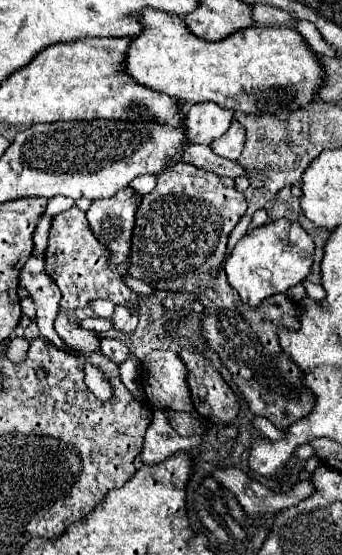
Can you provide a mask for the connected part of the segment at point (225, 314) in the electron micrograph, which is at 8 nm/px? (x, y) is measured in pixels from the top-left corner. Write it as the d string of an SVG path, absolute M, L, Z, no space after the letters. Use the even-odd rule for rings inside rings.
M182 160L178 164L170 164L166 172L158 174L156 188L138 204L134 232L132 232L128 274L132 278L146 282L154 290L170 290L176 294L184 292L196 296L196 300L204 306L204 316L200 318L202 342L210 350L214 350L220 362L230 370L232 380L240 388L250 412L268 418L278 430L286 430L290 424L306 416L314 406L314 396L302 386L300 368L294 362L290 362L286 354L282 354L276 336L276 328L282 324L294 330L300 326L298 306L290 302L284 294L278 294L278 296L270 296L270 300L264 300L258 308L246 308L242 300L238 300L234 288L230 288L222 270L222 262L226 258L228 236L244 212L246 212L244 194L238 192L236 188L222 188L220 178L214 172L206 172Z

